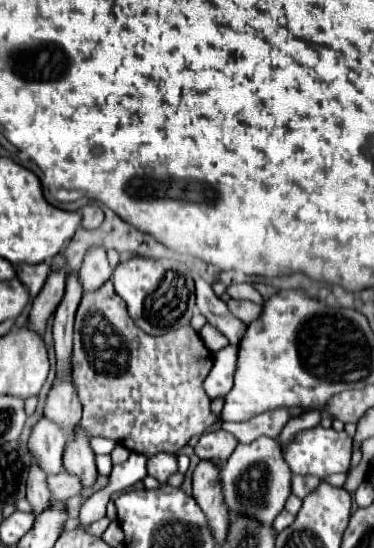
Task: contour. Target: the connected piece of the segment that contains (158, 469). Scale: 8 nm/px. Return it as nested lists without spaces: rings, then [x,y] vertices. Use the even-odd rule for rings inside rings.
[[[161,452],[161,454],[155,454],[153,458],[149,458],[149,462],[147,462],[147,472],[149,472],[153,478],[157,478],[161,484],[165,484],[167,478],[169,478],[175,470],[177,470],[177,458],[175,458],[175,454],[165,454],[165,452]]]

